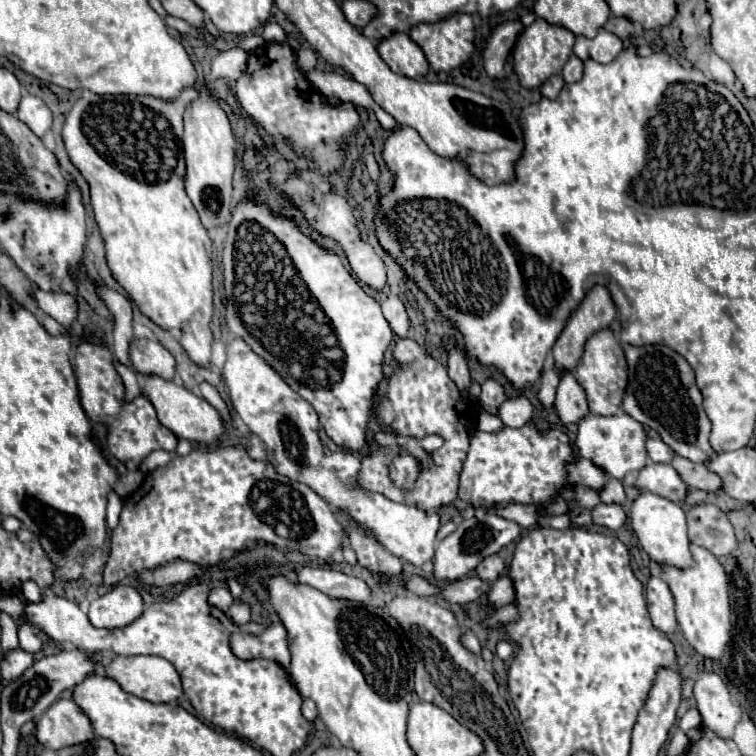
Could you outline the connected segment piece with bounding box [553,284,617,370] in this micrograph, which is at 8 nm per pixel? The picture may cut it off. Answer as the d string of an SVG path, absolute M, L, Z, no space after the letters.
M595 284L595 288L591 288L591 290L585 294L583 304L579 304L579 308L577 308L575 312L571 312L571 316L569 316L569 320L567 320L567 324L565 324L565 328L563 328L563 332L559 334L557 342L553 344L555 366L557 366L559 370L573 370L573 368L577 366L581 354L583 354L583 346L585 346L587 338L589 338L591 334L595 334L595 332L607 328L615 316L617 316L617 308L615 308L613 300L611 300L609 290L607 290L605 286L601 286L601 284Z

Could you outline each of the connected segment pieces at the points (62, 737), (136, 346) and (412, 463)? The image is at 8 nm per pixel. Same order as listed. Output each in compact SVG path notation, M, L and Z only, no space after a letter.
M59 698L37 722L37 740L51 750L71 746L75 742L85 742L93 738L93 726L85 712L71 700Z
M133 338L129 358L135 370L141 374L155 374L165 380L171 380L175 374L175 358L157 340Z
M401 454L393 460L393 468L391 468L391 480L395 482L395 486L399 488L411 488L415 478L419 476L419 462L415 456L411 454Z

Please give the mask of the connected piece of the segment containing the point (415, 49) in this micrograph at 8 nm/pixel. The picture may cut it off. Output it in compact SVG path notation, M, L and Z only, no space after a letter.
M397 32L391 38L381 40L377 44L377 52L387 62L387 66L401 76L421 78L429 72L423 50L405 32Z

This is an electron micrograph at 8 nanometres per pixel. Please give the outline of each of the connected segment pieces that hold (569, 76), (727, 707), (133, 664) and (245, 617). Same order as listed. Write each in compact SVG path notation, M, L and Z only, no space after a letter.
M573 54L563 68L563 78L565 82L577 82L581 80L581 76L583 76L583 62Z
M699 672L693 686L697 710L703 718L703 726L717 736L731 738L735 724L741 720L741 708L729 698L729 690L719 674Z
M115 656L111 664L105 666L105 672L107 678L113 678L125 692L149 702L175 702L183 694L177 670L159 656Z
M235 598L229 612L227 612L227 616L237 624L247 624L249 622L249 612L251 612L249 604L245 604L241 598Z

